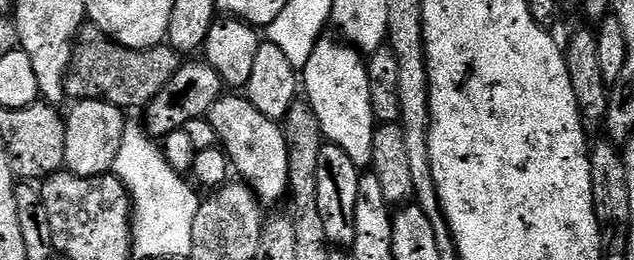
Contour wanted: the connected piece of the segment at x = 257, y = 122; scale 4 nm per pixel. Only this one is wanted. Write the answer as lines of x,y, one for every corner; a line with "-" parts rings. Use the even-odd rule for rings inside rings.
239,93
224,94
209,109
206,119
213,125
219,143
225,148
225,154
240,180
255,192
260,204
275,203
289,191
289,153
283,136
283,128
265,113
257,113
250,101

